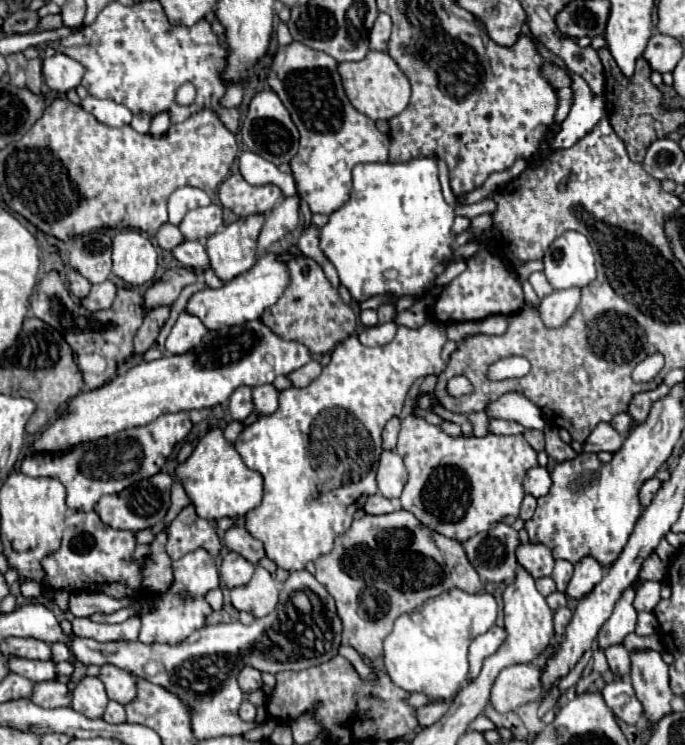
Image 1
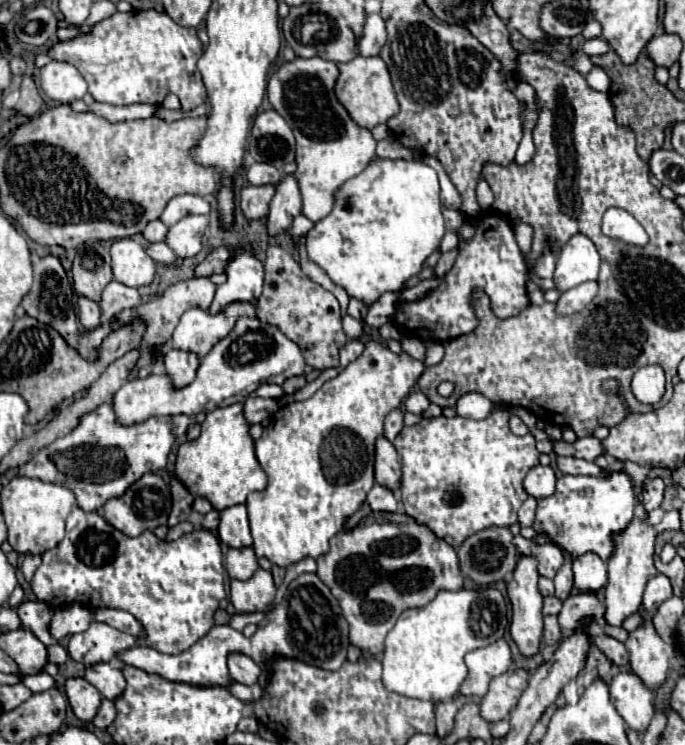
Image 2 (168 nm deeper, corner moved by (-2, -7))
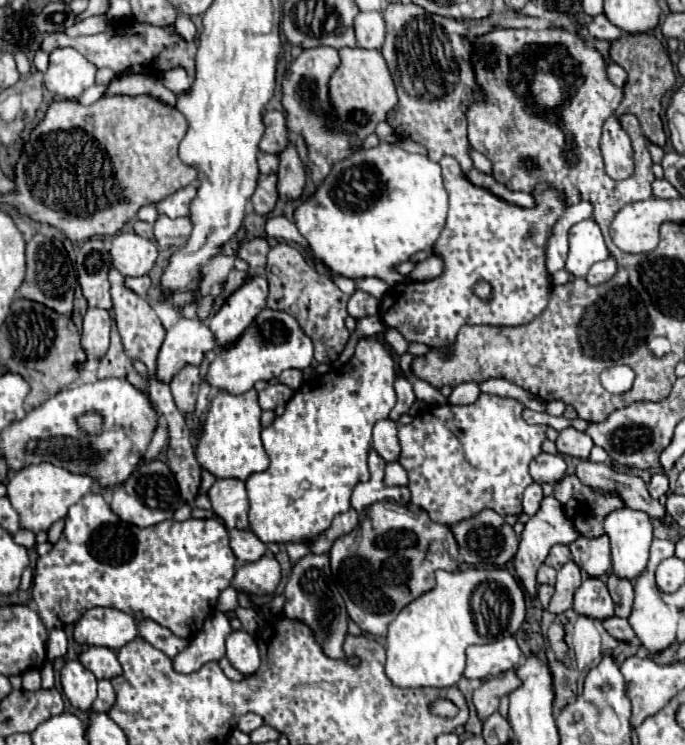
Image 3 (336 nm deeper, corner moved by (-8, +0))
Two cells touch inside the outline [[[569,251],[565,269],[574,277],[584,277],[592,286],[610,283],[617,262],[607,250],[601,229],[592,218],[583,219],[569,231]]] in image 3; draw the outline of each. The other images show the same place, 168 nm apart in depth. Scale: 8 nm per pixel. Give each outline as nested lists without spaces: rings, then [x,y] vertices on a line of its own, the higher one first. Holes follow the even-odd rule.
[[[592,218],[583,219],[569,231],[569,251],[565,269],[574,277],[584,277],[595,263],[610,257],[601,229]]]
[[[613,256],[595,263],[585,276],[585,281],[592,286],[610,283],[610,279],[615,276],[617,271],[617,262]]]

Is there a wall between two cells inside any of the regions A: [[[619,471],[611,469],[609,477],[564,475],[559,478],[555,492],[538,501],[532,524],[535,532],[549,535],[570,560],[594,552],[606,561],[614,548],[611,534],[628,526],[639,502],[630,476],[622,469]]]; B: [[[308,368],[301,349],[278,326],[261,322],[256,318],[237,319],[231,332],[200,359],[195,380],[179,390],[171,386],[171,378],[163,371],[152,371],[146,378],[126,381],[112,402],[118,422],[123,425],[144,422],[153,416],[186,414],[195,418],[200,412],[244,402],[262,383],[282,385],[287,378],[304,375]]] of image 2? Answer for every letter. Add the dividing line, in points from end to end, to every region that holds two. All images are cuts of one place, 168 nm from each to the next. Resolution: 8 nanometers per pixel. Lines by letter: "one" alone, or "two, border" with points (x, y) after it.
A: one
B: one

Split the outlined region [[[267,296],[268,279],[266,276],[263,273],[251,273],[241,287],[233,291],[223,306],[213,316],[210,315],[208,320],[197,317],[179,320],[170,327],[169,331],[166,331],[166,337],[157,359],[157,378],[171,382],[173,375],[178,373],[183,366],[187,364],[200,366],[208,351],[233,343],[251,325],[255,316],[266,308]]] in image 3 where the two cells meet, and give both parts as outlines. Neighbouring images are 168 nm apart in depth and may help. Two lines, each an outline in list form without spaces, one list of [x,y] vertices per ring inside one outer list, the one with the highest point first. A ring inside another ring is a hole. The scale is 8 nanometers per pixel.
[[[251,273],[241,287],[233,291],[223,306],[206,320],[217,343],[223,348],[233,343],[266,308],[268,279],[263,273]]]
[[[181,319],[166,331],[157,359],[157,378],[171,382],[173,375],[187,364],[198,365],[208,351],[218,348],[217,338],[206,320]]]

